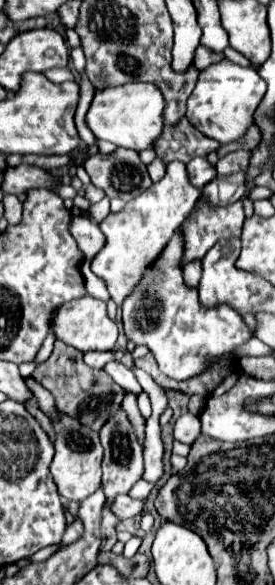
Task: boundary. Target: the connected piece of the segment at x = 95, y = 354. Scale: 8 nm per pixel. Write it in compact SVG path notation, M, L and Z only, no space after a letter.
M91 350L85 352L85 364L91 368L103 368L107 362L115 360L113 352L99 352L99 350Z

